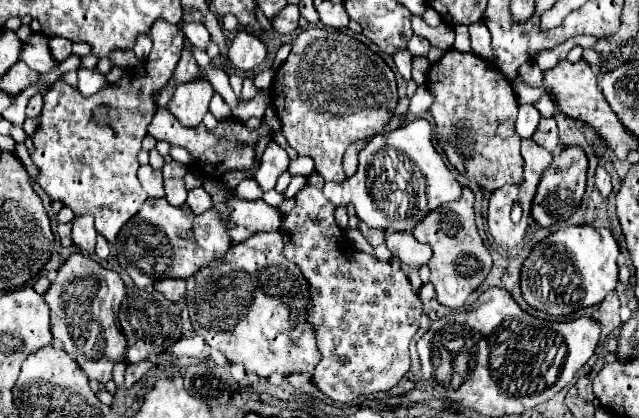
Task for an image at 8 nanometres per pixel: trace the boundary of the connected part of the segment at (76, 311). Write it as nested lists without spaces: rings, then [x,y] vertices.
[[[81,252],[67,258],[45,294],[51,308],[51,332],[55,340],[61,342],[63,350],[83,368],[89,380],[105,384],[111,380],[113,366],[119,360],[127,364],[127,340],[117,324],[117,312],[125,296],[127,288],[121,276]]]

